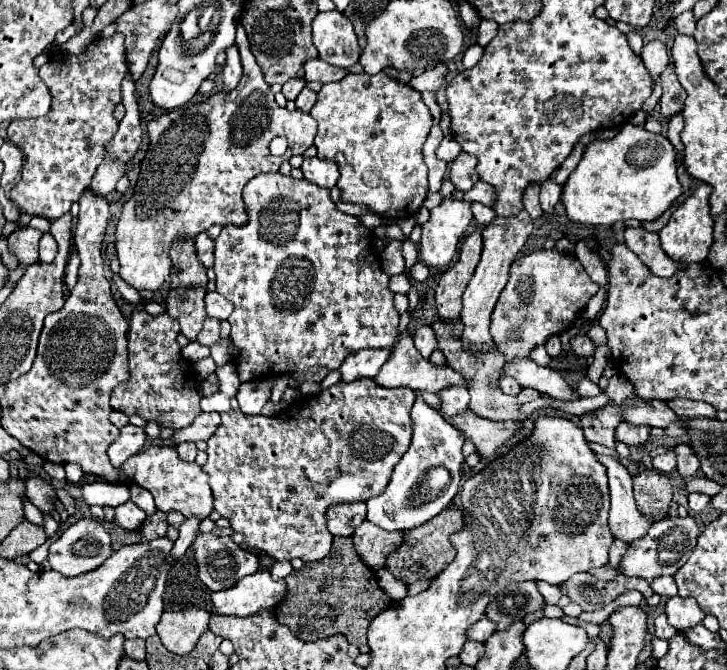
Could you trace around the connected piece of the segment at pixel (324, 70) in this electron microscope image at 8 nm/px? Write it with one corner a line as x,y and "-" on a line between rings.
316,58
316,60
306,62
306,74
304,74
304,78
306,78
308,82
310,82
310,80
318,80
318,82
326,84
326,82
340,80
344,74
346,74
346,70
340,70
340,68
336,68
336,66
328,66
324,60

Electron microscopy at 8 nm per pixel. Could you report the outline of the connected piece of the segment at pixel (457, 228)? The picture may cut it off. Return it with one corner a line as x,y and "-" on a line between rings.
444,198
440,206
430,210
430,220
422,224
420,258
426,266
446,268
452,264
458,240
472,222
470,204
464,200

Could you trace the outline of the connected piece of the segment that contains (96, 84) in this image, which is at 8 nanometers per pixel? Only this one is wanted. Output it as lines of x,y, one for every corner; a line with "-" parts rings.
118,32
110,38
96,38
82,54
56,54
42,68
40,78
52,92
52,108
42,118
26,118
16,120
8,126
8,138
24,152
24,166
20,172
20,180
12,188
12,202
26,214
44,216
48,220
56,220
66,214
82,194
84,188
92,182
92,176
98,164
104,160
104,148
108,140
116,134
118,120
114,118
114,106
122,102
120,98
120,82
126,74
126,56
124,56
124,36

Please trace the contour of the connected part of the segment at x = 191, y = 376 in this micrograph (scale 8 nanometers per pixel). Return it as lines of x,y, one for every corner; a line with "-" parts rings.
142,308
134,310
128,330
130,380
114,388
110,402
114,410
142,414
146,420
158,420
168,428
186,428
192,424
192,420
202,412
200,394
196,391
198,380
194,372
186,372
186,364
176,342
178,334
180,324
168,314
150,316

